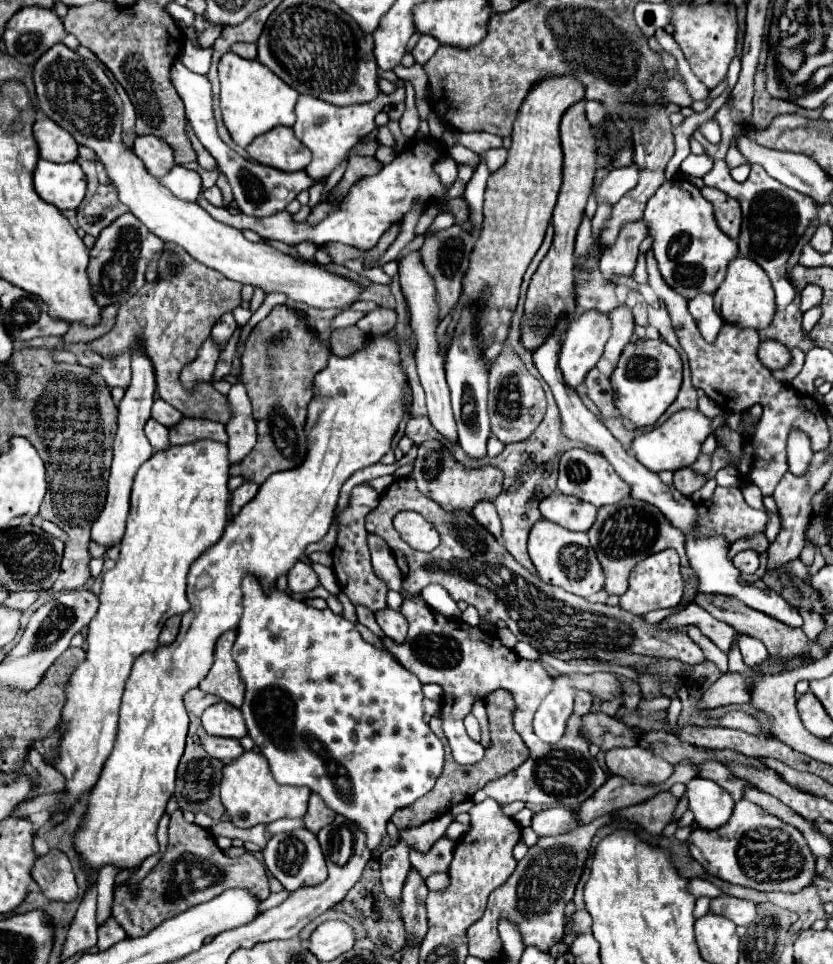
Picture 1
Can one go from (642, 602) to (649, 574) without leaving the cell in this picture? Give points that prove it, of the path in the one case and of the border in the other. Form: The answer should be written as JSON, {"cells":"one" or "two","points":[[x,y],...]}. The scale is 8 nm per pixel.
{"cells":"one","points":[[642,588]]}

